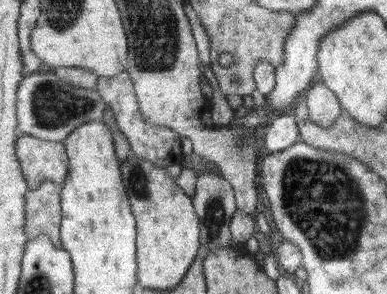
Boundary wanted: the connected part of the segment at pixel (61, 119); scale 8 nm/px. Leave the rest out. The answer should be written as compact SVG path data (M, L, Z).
M54 74L26 75L19 84L18 121L21 134L61 142L88 122L102 122L107 108L97 89L78 88Z

